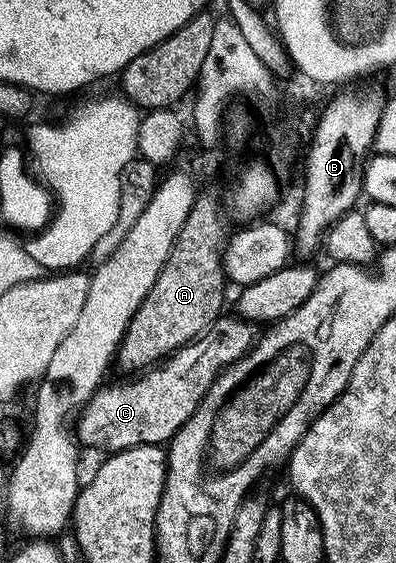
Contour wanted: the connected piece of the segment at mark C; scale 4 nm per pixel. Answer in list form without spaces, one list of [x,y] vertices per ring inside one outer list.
[[[233,313],[222,314],[193,342],[180,347],[168,359],[138,374],[130,383],[101,385],[76,416],[75,438],[82,448],[98,447],[104,453],[125,451],[139,445],[165,445],[199,409],[207,389],[255,342],[254,324]]]

